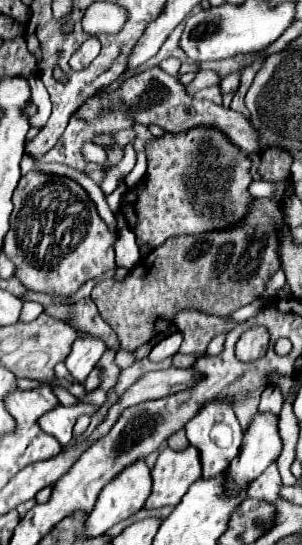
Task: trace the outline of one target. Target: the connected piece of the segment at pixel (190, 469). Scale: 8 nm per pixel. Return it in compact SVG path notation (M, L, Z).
M190 445L184 451L170 451L168 447L158 455L152 469L152 493L146 499L144 509L160 509L166 505L178 505L188 487L202 477L198 451Z

